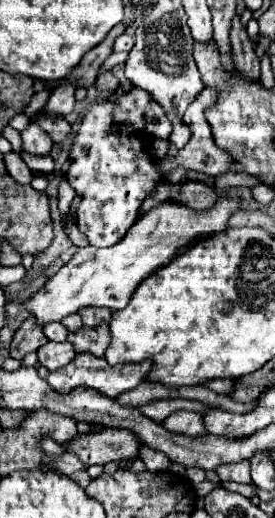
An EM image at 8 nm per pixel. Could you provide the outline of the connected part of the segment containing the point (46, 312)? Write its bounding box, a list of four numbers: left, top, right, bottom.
[25,195,241,325]

